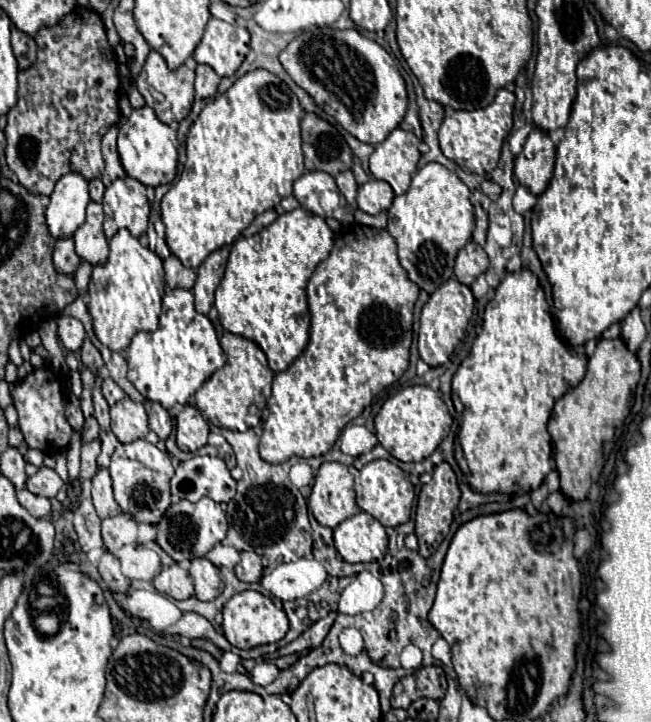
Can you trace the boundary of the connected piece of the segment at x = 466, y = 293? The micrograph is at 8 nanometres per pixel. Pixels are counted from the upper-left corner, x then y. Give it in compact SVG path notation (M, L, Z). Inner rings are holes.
M451 277L435 293L431 293L429 301L425 303L425 307L421 311L421 329L419 329L419 335L425 339L427 349L443 351L449 357L453 353L455 345L459 343L459 339L463 337L473 309L475 309L475 299L473 299L471 289L463 283L459 283L455 277Z

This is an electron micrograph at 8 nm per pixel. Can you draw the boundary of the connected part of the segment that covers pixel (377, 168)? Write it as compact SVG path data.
M395 129L383 143L379 143L369 157L369 171L375 179L387 181L395 195L409 189L411 177L419 161L419 139L405 129Z

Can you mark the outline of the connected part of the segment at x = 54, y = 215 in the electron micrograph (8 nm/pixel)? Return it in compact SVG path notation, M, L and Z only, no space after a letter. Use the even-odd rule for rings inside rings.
M75 171L63 175L57 181L47 205L47 225L51 235L57 239L63 235L73 235L83 225L85 207L89 201L89 181Z

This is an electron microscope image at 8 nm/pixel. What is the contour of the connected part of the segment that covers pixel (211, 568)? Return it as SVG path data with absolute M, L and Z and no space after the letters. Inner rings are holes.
M193 559L189 573L195 581L195 597L201 601L213 601L221 591L221 573L218 567L215 567L209 559Z

